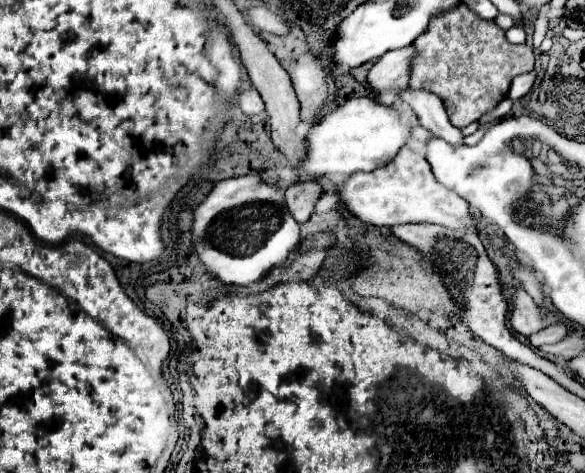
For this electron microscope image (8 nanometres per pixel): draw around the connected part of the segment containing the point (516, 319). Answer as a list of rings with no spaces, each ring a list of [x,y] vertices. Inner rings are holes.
[[[514,289],[508,315],[510,315],[510,327],[520,335],[532,335],[548,325],[560,323],[560,319],[556,315],[540,313],[536,309],[532,297],[528,297],[528,293],[524,293],[524,289]]]

